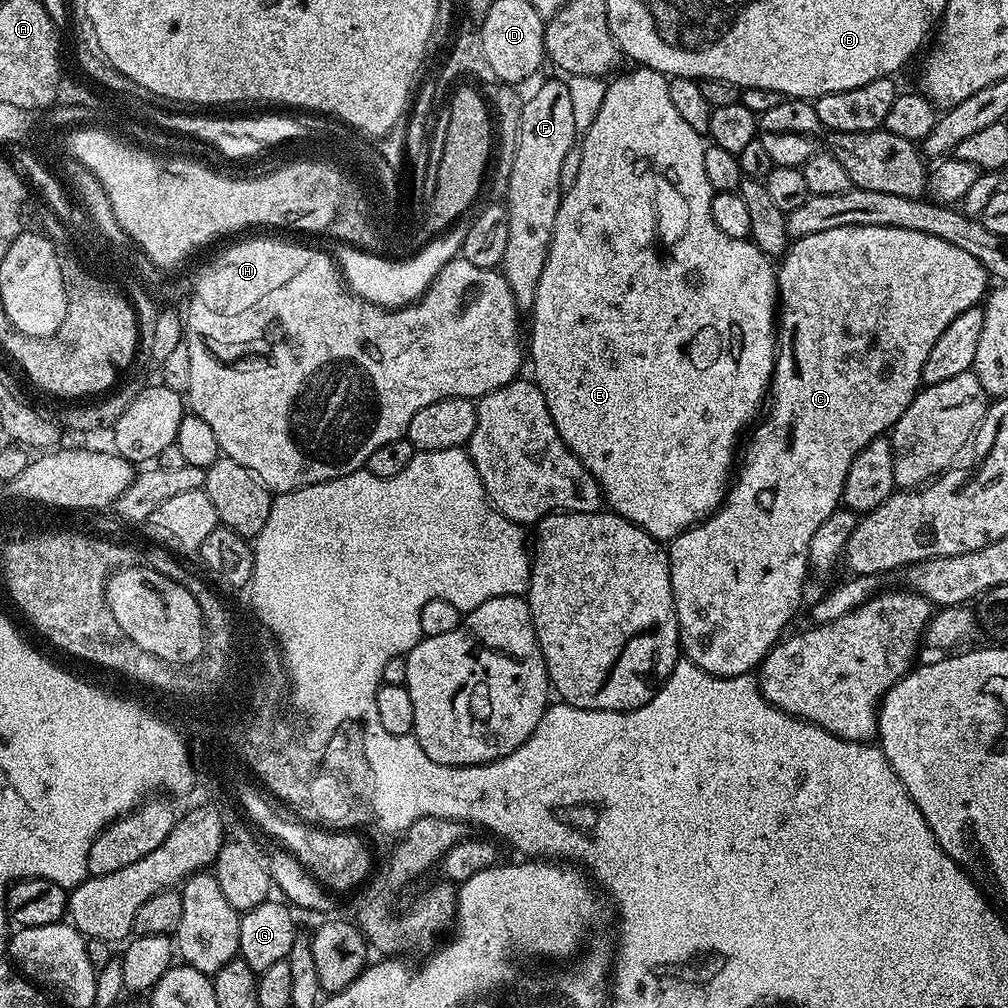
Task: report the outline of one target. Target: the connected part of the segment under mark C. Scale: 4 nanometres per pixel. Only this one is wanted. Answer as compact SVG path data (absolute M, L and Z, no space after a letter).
M839 226L838 229L801 236L791 241L776 268L778 339L766 415L751 429L753 432L752 437L751 432L747 437L748 445L747 440L743 445L738 471L731 481L723 504L705 520L675 536L666 548L672 597L680 627L680 647L687 660L694 662L711 676L747 676L764 663L764 657L785 635L784 627L791 622L792 615L800 608L800 599L804 596L804 579L810 575L810 538L814 538L814 530L818 530L818 526L822 526L822 522L826 522L826 518L830 518L830 514L834 514L841 507L850 462L854 462L856 455L867 444L874 442L874 438L885 435L896 425L898 418L902 418L906 406L910 406L910 402L922 387L922 366L926 366L926 358L934 342L938 342L942 330L946 330L946 326L950 326L950 322L954 322L958 314L977 307L989 288L988 271L980 265L978 258L970 258L966 250L958 250L958 246L950 246L950 242L942 238L934 238L917 230L890 226Z

